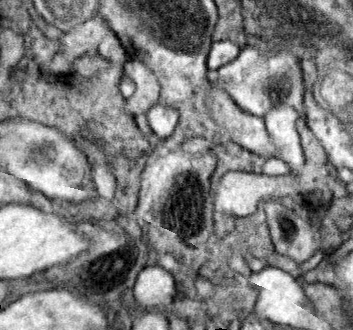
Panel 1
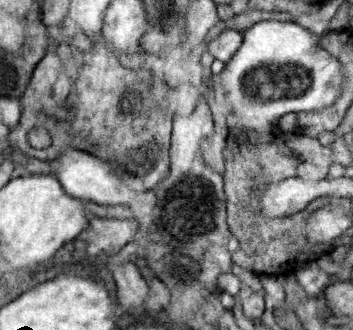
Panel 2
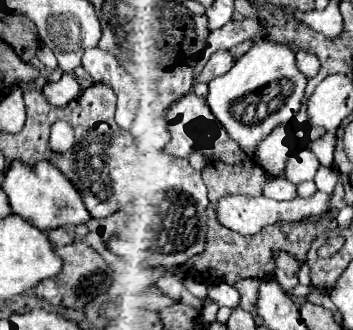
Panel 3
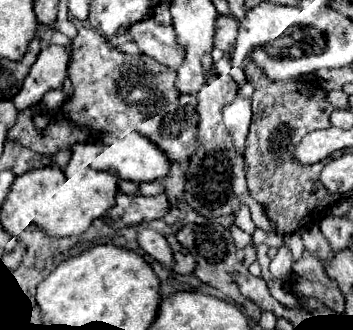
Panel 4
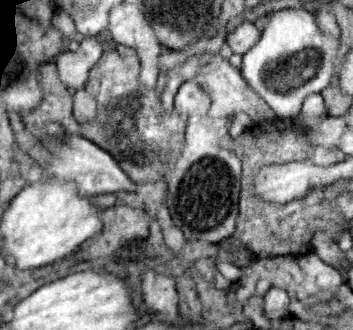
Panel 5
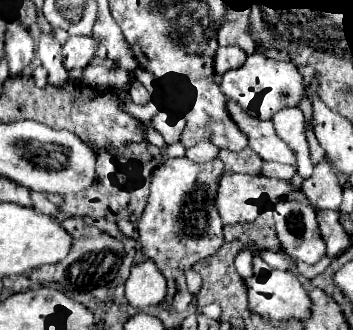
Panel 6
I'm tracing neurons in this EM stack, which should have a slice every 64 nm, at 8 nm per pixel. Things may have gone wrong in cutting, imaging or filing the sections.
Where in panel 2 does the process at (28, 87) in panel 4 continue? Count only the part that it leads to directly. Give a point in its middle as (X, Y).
(45, 75)

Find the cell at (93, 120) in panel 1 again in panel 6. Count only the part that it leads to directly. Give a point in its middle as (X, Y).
(97, 116)

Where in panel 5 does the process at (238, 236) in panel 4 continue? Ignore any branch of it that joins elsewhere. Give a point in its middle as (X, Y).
(230, 272)

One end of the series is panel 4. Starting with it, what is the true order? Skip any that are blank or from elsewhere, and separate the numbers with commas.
4, 2, 5, 3, 1, 6

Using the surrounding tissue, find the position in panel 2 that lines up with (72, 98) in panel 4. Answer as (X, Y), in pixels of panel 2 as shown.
(75, 105)

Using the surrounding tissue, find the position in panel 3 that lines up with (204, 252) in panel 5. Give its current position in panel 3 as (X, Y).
(167, 272)

